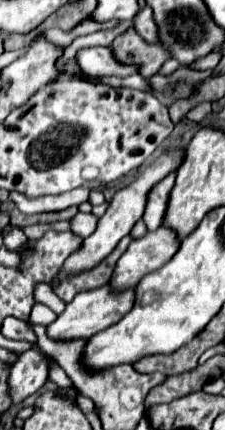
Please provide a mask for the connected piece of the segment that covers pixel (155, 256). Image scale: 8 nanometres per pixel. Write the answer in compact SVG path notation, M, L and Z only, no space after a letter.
M159 227L157 231L131 241L129 249L117 261L109 285L119 291L133 289L147 273L163 267L177 253L179 245L177 233L169 227Z

